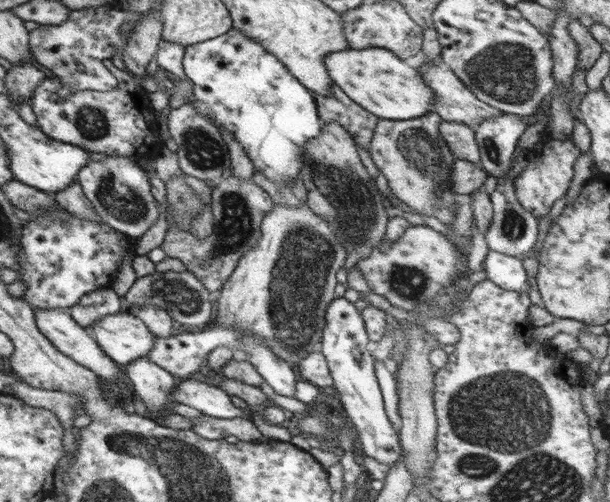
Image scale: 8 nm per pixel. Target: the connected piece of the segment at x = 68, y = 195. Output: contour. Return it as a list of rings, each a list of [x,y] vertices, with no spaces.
[[[72,181],[68,187],[54,193],[52,196],[64,210],[76,215],[76,217],[82,217],[86,221],[104,222],[93,208],[91,201],[85,196],[78,181]]]

